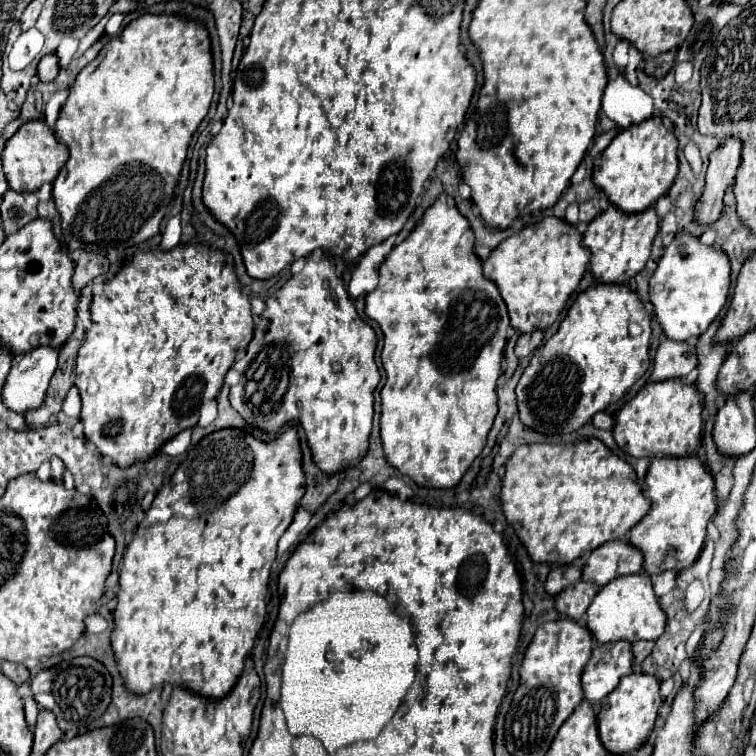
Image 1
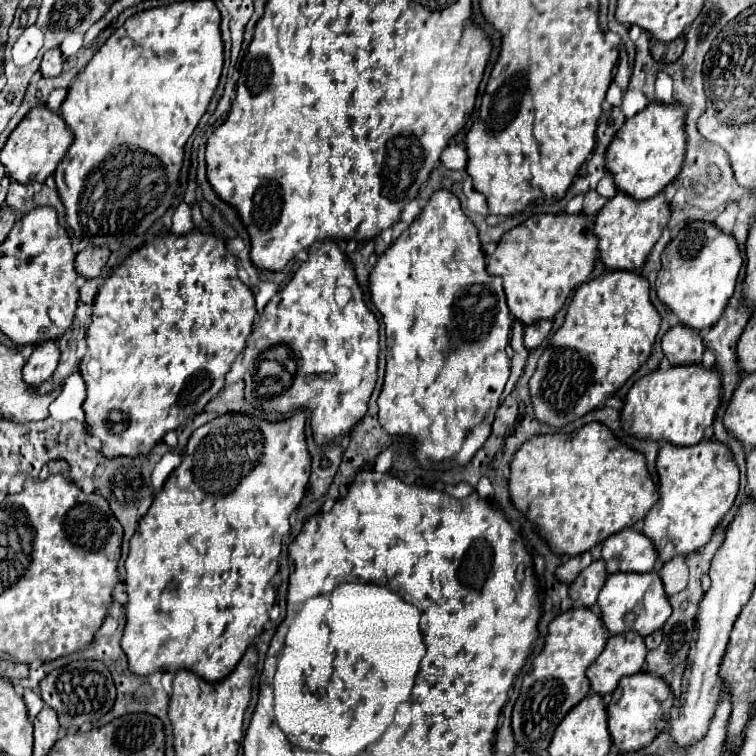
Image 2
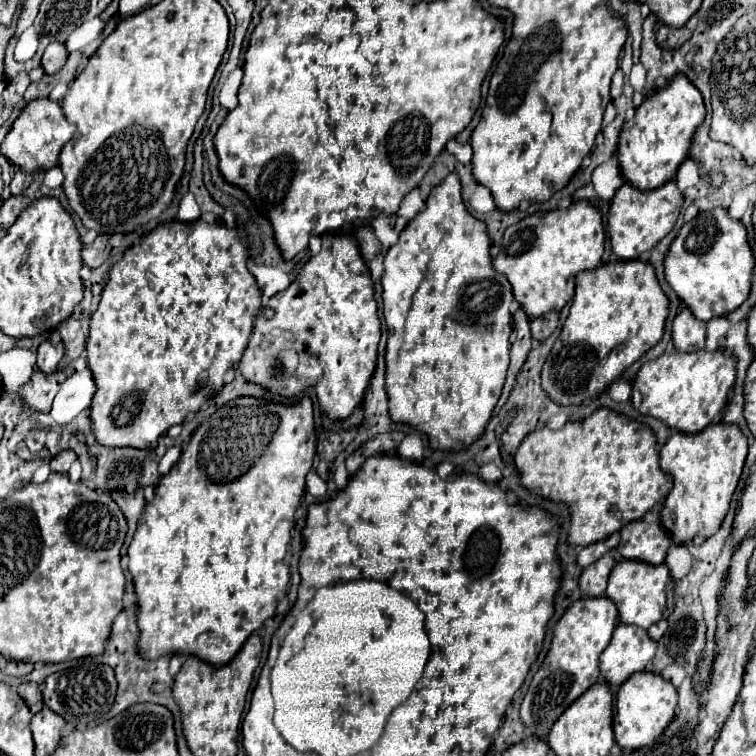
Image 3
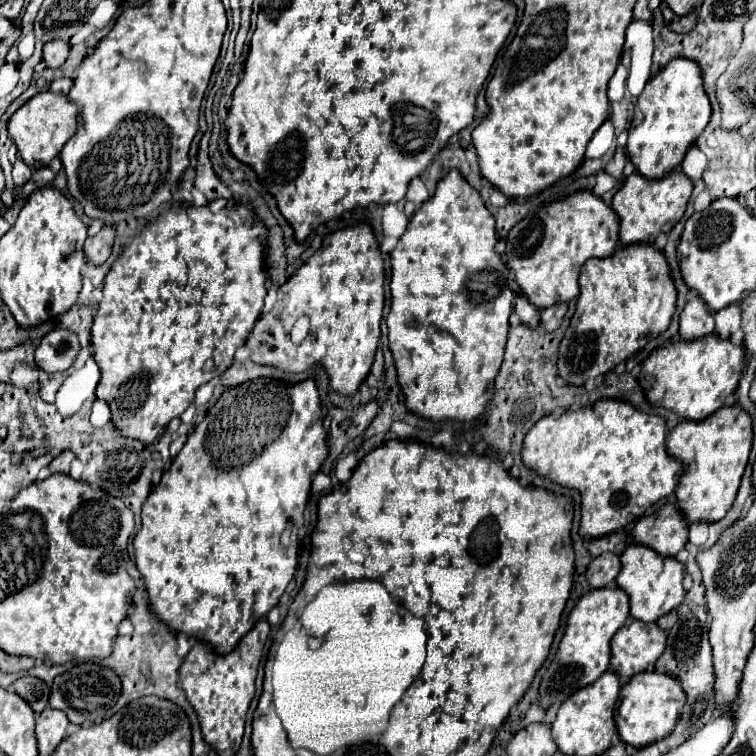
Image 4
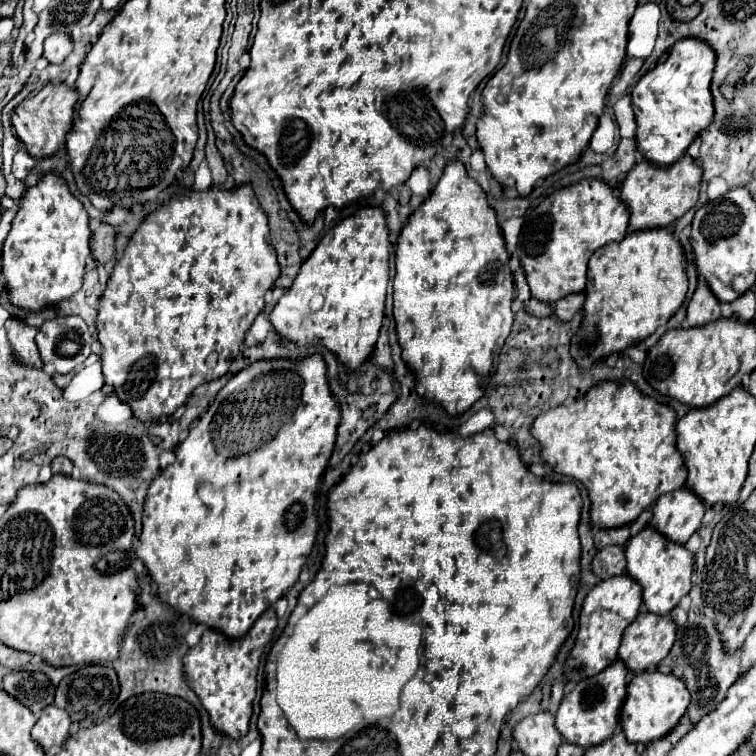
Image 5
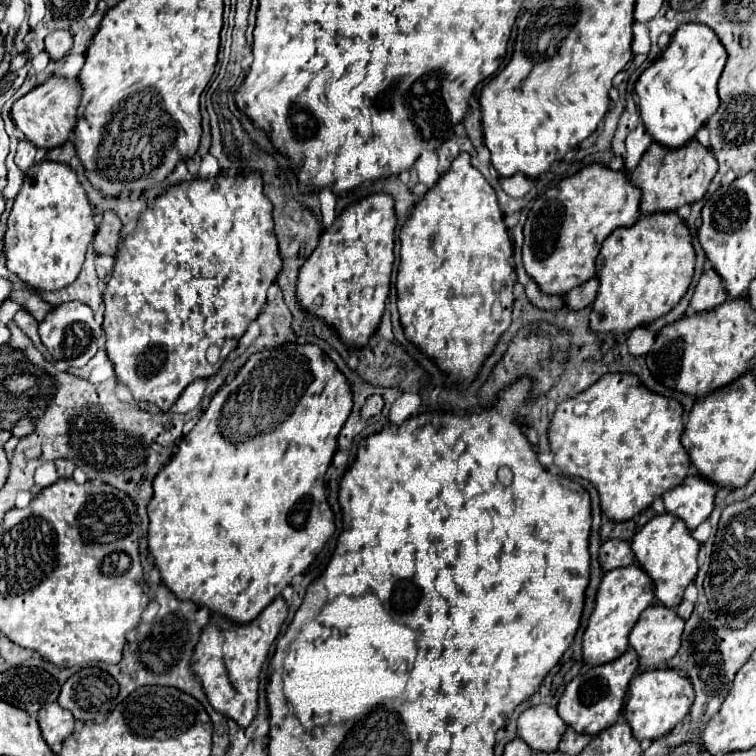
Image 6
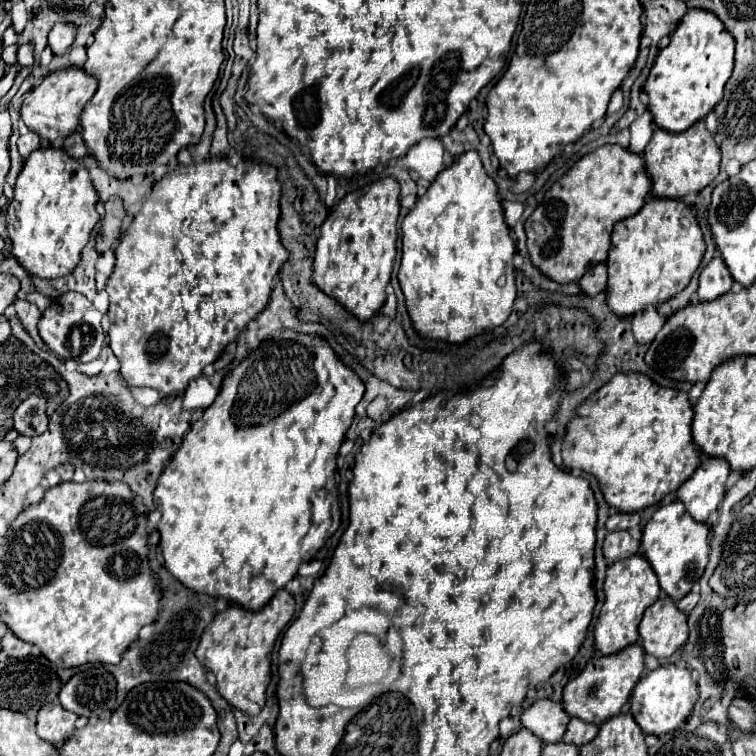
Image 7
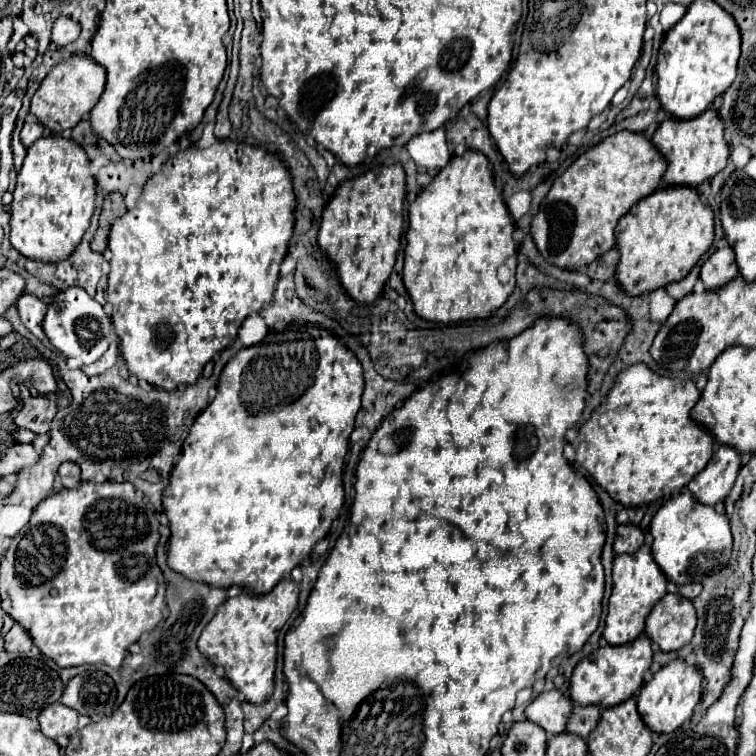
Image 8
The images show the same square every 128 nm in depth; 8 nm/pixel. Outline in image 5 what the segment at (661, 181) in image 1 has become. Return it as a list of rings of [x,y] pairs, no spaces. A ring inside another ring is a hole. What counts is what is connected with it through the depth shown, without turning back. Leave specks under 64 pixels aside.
[[[682,38],[676,42],[666,60],[644,74],[632,88],[632,108],[636,114],[636,142],[646,160],[668,166],[676,162],[690,146],[690,142],[712,122],[714,104],[710,82],[716,66],[716,52],[708,42],[696,38]]]

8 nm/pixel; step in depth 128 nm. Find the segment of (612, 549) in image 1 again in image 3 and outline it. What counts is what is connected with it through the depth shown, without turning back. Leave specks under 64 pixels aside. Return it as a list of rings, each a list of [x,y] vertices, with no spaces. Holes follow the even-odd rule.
[[[660,520],[628,522],[628,526],[620,530],[622,538],[618,544],[618,552],[622,558],[642,560],[648,564],[662,564],[666,552],[674,546],[672,536],[666,532],[668,530],[660,526]]]

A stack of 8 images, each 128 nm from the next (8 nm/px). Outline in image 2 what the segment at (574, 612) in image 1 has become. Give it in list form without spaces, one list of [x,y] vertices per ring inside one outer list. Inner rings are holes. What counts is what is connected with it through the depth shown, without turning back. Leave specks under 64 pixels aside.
[[[598,558],[594,560],[586,570],[582,570],[578,574],[578,578],[570,584],[570,596],[572,600],[576,600],[578,604],[582,602],[584,606],[594,606],[596,600],[598,600],[598,594],[604,586],[604,580],[606,580],[608,572],[604,568],[604,560]]]

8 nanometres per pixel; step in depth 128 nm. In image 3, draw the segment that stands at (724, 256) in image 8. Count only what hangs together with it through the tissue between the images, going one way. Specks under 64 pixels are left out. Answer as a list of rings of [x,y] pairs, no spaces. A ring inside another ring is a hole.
[[[682,306],[680,314],[674,320],[672,340],[674,340],[676,350],[680,350],[680,352],[700,350],[706,340],[706,324],[696,322],[696,318],[692,318],[692,310]]]

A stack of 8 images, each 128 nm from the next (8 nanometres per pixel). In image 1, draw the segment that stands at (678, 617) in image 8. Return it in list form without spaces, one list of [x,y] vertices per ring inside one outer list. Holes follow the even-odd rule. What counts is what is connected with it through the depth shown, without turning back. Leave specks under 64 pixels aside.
[[[620,640],[612,644],[598,644],[582,672],[584,698],[588,702],[606,698],[618,686],[620,678],[632,672],[632,664],[632,642]]]

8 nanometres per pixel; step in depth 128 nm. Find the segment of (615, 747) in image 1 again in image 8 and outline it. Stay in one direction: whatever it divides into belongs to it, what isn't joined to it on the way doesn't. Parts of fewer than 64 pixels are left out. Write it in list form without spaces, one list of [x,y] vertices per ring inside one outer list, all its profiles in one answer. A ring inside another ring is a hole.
[[[676,658],[670,664],[662,666],[650,682],[644,684],[644,688],[638,694],[638,712],[646,726],[652,732],[674,732],[680,728],[684,722],[688,722],[694,714],[696,704],[702,698],[702,680],[704,676],[696,666],[686,664],[684,660]]]

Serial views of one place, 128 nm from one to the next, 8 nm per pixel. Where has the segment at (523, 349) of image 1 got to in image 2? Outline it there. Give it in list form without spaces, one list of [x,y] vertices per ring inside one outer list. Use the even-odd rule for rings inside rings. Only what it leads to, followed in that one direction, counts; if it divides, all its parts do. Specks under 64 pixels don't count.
[[[538,320],[538,322],[530,324],[530,326],[526,326],[524,328],[524,346],[528,350],[538,348],[546,340],[550,330],[552,330],[552,320]]]

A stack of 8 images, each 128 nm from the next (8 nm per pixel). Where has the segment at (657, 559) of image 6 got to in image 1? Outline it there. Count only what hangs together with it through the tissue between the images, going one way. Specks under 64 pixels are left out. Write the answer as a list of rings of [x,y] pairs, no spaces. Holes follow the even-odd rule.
[[[646,574],[620,576],[606,586],[602,586],[588,608],[588,630],[592,630],[596,642],[616,642],[616,640],[656,640],[666,630],[666,614],[654,594],[652,580]]]

